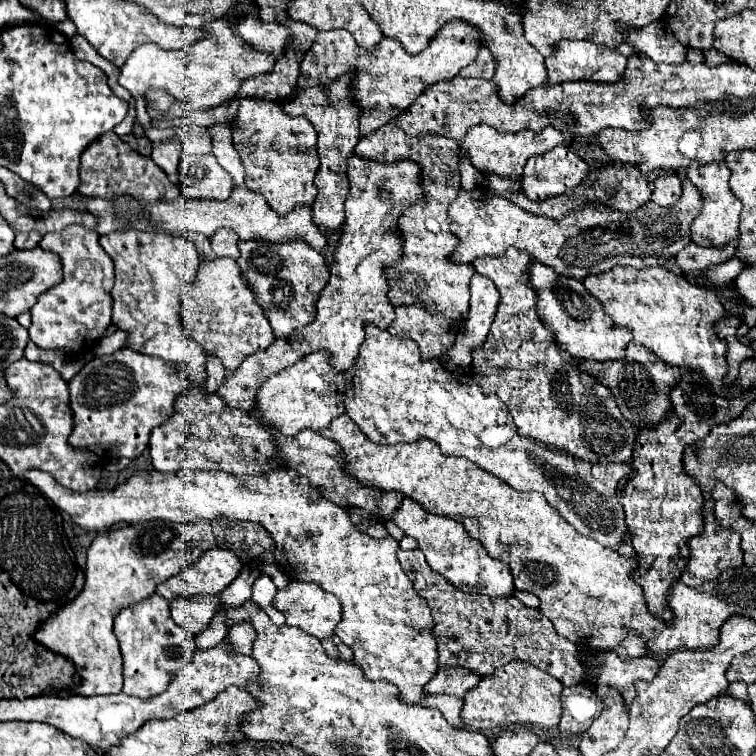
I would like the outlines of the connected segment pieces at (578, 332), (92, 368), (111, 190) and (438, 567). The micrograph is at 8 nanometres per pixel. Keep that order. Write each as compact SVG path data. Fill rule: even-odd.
M540 262L530 264L530 284L538 296L536 308L538 316L544 322L548 330L554 332L554 340L560 350L568 352L574 358L586 358L586 360L616 360L624 356L624 350L628 342L632 340L632 334L628 328L618 328L610 320L610 316L604 312L602 304L594 300L580 280L558 276L554 268L546 268Z
M126 346L110 356L96 356L74 376L74 380L70 380L70 408L74 412L76 426L70 434L70 444L76 448L88 448L102 460L136 458L148 446L148 436L152 428L164 424L172 416L174 402L186 392L186 388L188 382L182 374L178 376L176 368L158 358L128 350Z
M114 132L102 134L82 154L80 178L82 178L82 184L80 184L78 192L86 194L86 196L114 198L118 194L130 194L130 196L144 200L144 202L174 200L180 196L180 188L168 178L168 174L152 158L144 158L142 154L138 154L124 140L120 140L120 136Z
M404 498L404 502L398 506L398 512L394 512L390 520L406 536L412 536L418 542L418 548L424 552L430 568L450 580L456 588L486 596L510 596L514 592L510 568L502 564L502 560L492 560L482 544L478 544L478 540L474 540L474 536L464 528L464 524L458 524L458 520L432 514L420 504L414 504L410 498Z

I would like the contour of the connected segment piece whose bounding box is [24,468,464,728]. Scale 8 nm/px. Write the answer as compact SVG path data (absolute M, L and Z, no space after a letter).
M30 468L30 472L26 472L24 476L26 482L34 484L46 498L50 498L60 510L68 512L70 518L74 520L74 524L82 526L84 530L88 532L108 532L114 524L118 522L124 522L128 526L134 526L134 524L140 524L140 522L146 522L146 520L170 520L170 522L196 522L196 520L216 520L216 518L230 518L230 520L256 520L260 522L272 536L274 540L274 556L278 560L278 564L282 566L282 570L290 576L290 580L298 580L298 582L314 582L318 584L322 590L334 594L340 604L342 604L342 620L338 622L338 628L336 628L336 636L344 642L344 644L350 644L350 648L354 650L354 662L364 670L364 676L368 680L388 680L390 684L394 684L398 688L398 696L402 702L406 704L420 704L420 706L426 706L426 708L438 708L444 718L448 720L450 726L454 728L460 728L462 726L462 720L460 720L460 712L462 712L462 700L460 698L454 698L454 696L428 696L424 692L424 684L428 682L428 678L432 678L438 670L438 653L437 653L437 642L432 636L432 628L434 628L434 620L430 616L430 608L426 604L426 600L422 596L418 596L408 580L408 576L404 574L402 566L398 564L398 558L396 558L396 552L398 552L398 542L394 538L382 538L382 540L376 540L372 536L366 536L364 532L358 532L358 528L354 526L354 522L350 520L350 516L346 516L344 510L340 510L336 504L330 504L330 500L326 500L320 492L314 492L314 488L310 488L306 476L300 476L298 472L294 472L292 468L280 468L280 470L274 470L274 472L268 472L266 476L236 476L236 474L226 474L226 472L206 472L206 470L180 470L180 472L158 472L158 470L136 470L124 484L112 488L112 490L90 490L90 492L72 492L68 488L64 488L62 484L58 484L54 480L54 476L50 476L50 472L42 472L42 470L34 470Z

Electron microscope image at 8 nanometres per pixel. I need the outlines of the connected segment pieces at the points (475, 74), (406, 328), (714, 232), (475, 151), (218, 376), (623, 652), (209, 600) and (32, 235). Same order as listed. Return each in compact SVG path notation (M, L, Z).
M486 48L480 50L478 60L474 60L474 64L462 68L460 72L462 78L486 78L486 80L490 80L492 74L494 74L494 60Z
M424 304L394 308L396 318L388 332L394 336L410 336L416 340L422 360L436 360L454 344L458 324L442 314L428 314Z
M712 162L706 166L690 164L688 166L688 180L704 194L704 206L700 216L692 222L692 242L702 248L724 248L734 236L738 236L738 224L740 224L740 212L742 204L730 190L730 170L724 162Z
M474 126L466 134L466 138L460 142L460 148L462 148L462 154L464 152L468 154L468 158L472 160L472 164L478 170L494 172L494 174L498 174L502 178L520 178L522 176L522 168L524 168L524 164L526 164L526 160L530 156L540 156L540 154L552 150L554 146L558 146L562 142L564 142L564 136L556 128L544 128L540 132L520 130L516 134L512 134L512 132L500 134L494 128L490 128L490 126Z
M210 352L206 354L206 369L207 369L207 380L206 380L206 392L212 394L216 392L221 386L226 376L226 369L220 362L220 360Z
M634 632L616 648L616 652L618 652L620 658L634 658L634 656L648 654L648 650L644 646L644 640L638 634L634 634Z
M218 594L216 596L188 596L172 602L172 616L174 620L184 626L188 632L202 632L210 624L210 616L218 610Z
M18 232L14 246L16 246L18 250L30 250L30 248L36 248L36 246L38 246L40 238L42 238L42 234L38 234L38 232L28 232L28 234L20 234L20 232Z

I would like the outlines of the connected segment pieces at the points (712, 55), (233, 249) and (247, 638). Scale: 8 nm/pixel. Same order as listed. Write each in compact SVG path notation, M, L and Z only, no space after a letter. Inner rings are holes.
M710 48L710 50L702 52L702 56L704 56L704 62L709 66L716 66L718 64L722 64L722 62L731 61L730 58L726 58L722 52L718 52L718 50L714 50L714 48Z
M218 230L212 238L210 238L210 244L212 244L212 250L216 252L216 256L228 256L228 258L238 258L240 252L238 252L238 236L234 236L232 230Z
M242 622L242 624L234 624L228 634L230 636L226 640L230 640L232 648L242 652L244 656L250 656L250 648L254 644L254 628L250 628L250 624Z

